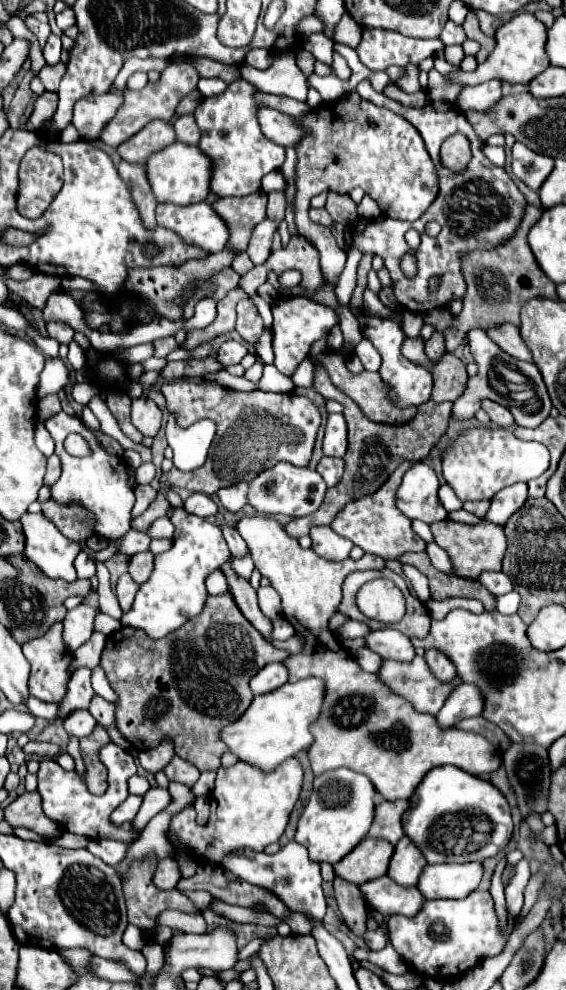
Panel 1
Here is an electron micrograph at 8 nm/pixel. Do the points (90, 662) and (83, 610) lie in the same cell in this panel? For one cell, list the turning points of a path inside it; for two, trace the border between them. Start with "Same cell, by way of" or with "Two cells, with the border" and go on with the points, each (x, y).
Two cells, with the border (73, 652), (76, 651), (76, 649), (79, 649), (84, 643), (86, 643), (86, 641), (89, 641), (90, 637), (95, 633), (95, 631)

